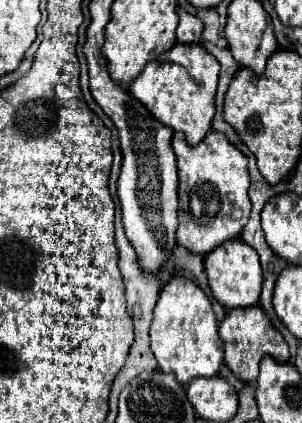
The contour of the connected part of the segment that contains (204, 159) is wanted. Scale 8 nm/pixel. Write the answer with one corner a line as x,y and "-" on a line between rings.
174,132
172,150
178,164
178,230
176,242
192,254
206,256
220,242
236,240
250,216
248,160
224,134
208,132
198,146
188,146
184,134

